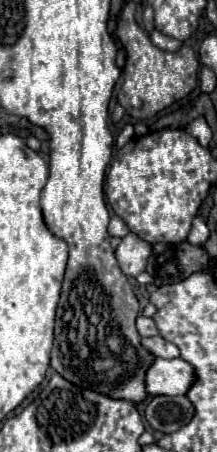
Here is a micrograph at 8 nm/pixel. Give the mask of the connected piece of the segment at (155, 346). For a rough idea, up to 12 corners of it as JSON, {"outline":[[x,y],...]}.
{"outline":[[162,336],[142,338],[142,346],[158,358],[176,358],[180,352]]}

